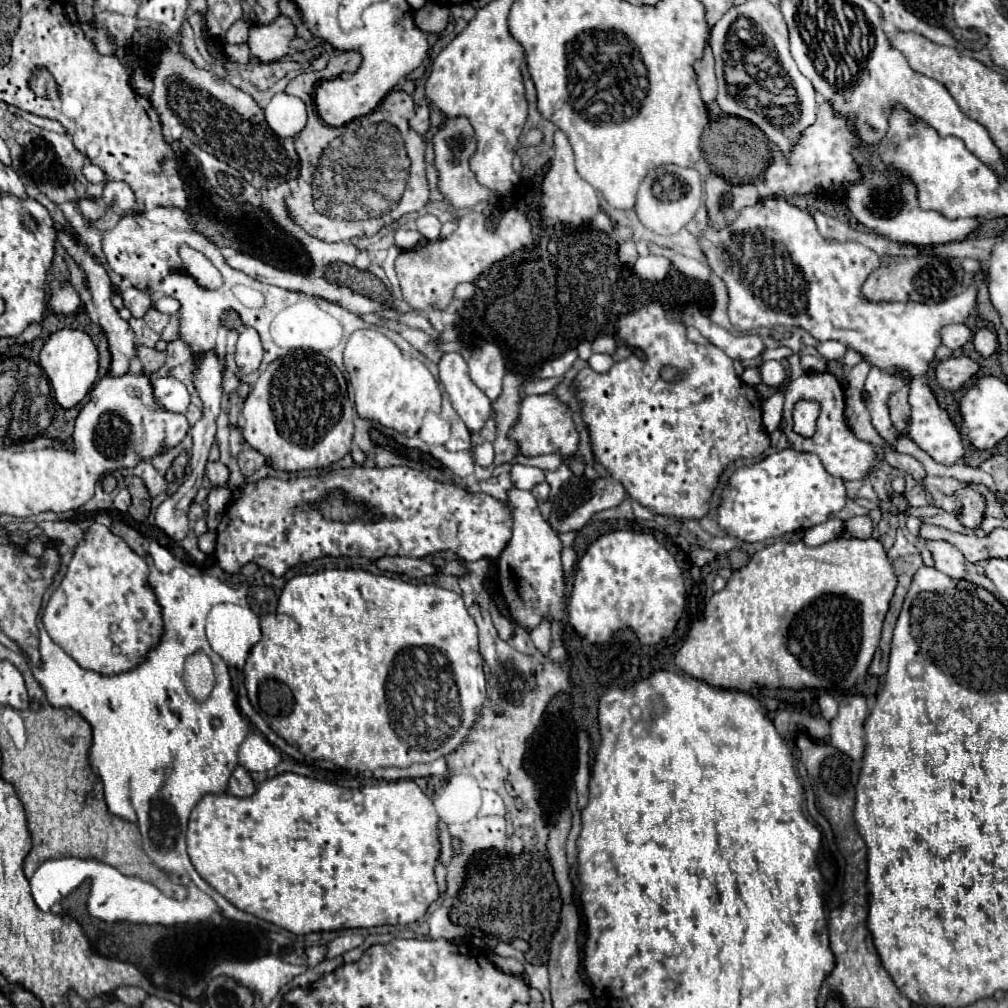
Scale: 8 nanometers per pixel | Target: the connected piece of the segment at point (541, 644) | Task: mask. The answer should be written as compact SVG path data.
M544 617L534 629L532 629L532 641L534 645L546 655L548 653L548 647L550 647L550 639L552 639L552 623L550 623L550 617Z

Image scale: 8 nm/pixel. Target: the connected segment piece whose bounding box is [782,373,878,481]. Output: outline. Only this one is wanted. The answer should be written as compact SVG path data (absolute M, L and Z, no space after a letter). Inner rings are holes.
M804 373L798 379L790 381L786 387L786 401L784 401L784 433L788 435L792 447L796 451L812 451L820 457L822 465L826 467L828 473L832 473L834 477L840 477L844 481L852 481L852 479L864 479L868 477L872 471L876 471L878 467L878 455L874 451L874 447L866 441L860 441L848 427L846 417L844 417L844 391L838 383L838 379L830 373ZM802 399L810 399L816 401L820 405L820 415L816 421L816 433L812 437L802 437L798 435L792 427L792 411L794 411L794 403L802 401Z

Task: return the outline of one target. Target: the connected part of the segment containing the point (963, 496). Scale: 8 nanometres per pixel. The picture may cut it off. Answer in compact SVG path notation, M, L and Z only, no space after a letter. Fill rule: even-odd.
M962 483L960 489L956 489L954 497L960 503L960 509L958 509L960 523L968 529L982 527L984 513L986 513L986 499L978 491L974 491L970 483Z

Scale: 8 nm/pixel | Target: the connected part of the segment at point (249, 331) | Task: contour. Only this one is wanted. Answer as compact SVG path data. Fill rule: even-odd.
M252 327L242 329L240 339L236 343L236 365L242 373L254 373L262 363L262 343L258 331Z

